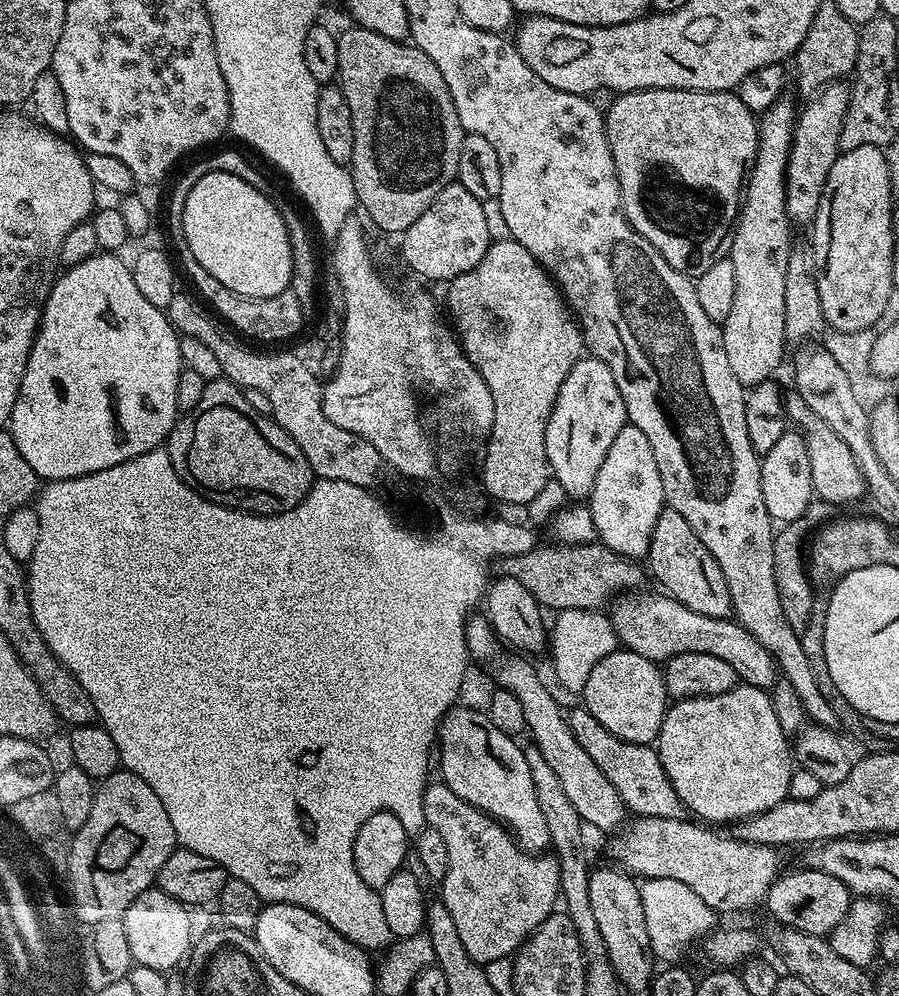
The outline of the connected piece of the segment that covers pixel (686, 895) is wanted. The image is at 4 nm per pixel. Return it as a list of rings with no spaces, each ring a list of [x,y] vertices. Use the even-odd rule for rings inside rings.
[[[677,879],[644,880],[640,887],[643,914],[646,917],[647,934],[650,936],[653,955],[662,962],[672,964],[684,948],[694,939],[701,939],[714,927],[716,913],[698,894]]]

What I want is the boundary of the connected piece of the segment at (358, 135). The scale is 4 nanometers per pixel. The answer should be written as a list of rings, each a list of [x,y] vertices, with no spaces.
[[[351,26],[337,35],[338,86],[350,102],[350,118],[354,118],[354,154],[350,171],[356,203],[384,232],[403,234],[425,212],[426,206],[438,198],[438,194],[456,180],[458,150],[462,150],[462,138],[466,135],[460,124],[458,110],[454,110],[454,98],[442,78],[442,70],[430,62],[421,48],[408,42],[382,38],[374,30]]]

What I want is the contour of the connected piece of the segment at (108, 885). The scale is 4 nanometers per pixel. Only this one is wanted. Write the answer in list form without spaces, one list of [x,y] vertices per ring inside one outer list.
[[[117,770],[101,784],[104,785],[99,785],[94,798],[94,806],[90,806],[91,817],[86,818],[86,826],[84,826],[82,835],[76,839],[76,852],[73,853],[74,859],[70,862],[70,872],[67,874],[66,883],[70,890],[76,891],[75,909],[77,914],[85,916],[85,918],[115,920],[123,917],[124,911],[128,909],[130,902],[134,902],[134,898],[138,898],[138,894],[142,894],[147,888],[155,885],[156,875],[162,870],[162,862],[166,862],[166,858],[170,858],[170,854],[176,851],[178,841],[174,834],[174,826],[170,826],[170,817],[166,815],[166,806],[162,806],[158,794],[154,794],[154,790],[150,790],[150,786],[146,786],[146,782],[142,782],[142,778],[138,778],[138,774],[127,770]]]

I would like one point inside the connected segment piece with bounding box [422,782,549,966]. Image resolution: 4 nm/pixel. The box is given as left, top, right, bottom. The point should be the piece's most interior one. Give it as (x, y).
(471, 890)

